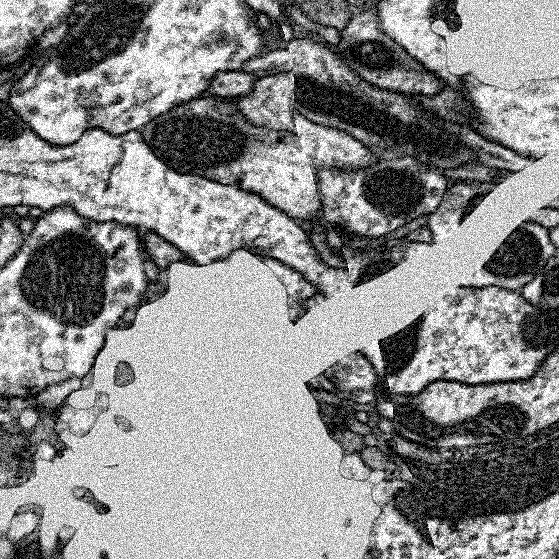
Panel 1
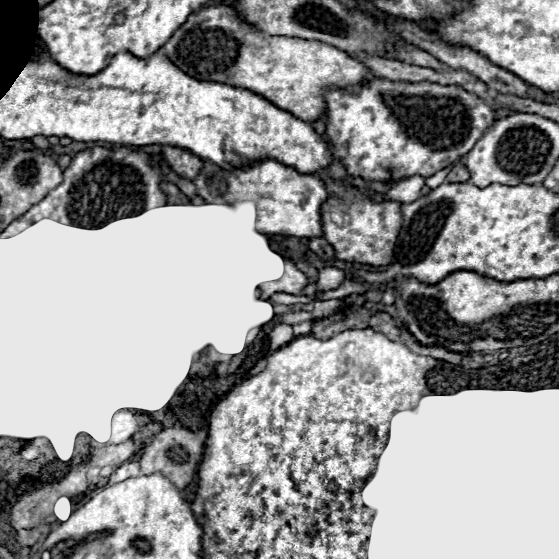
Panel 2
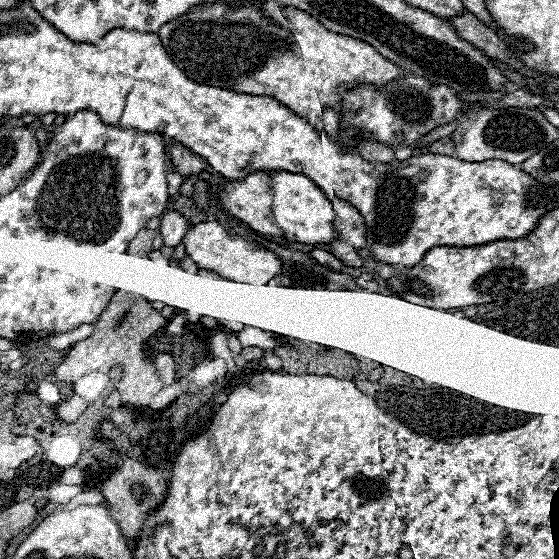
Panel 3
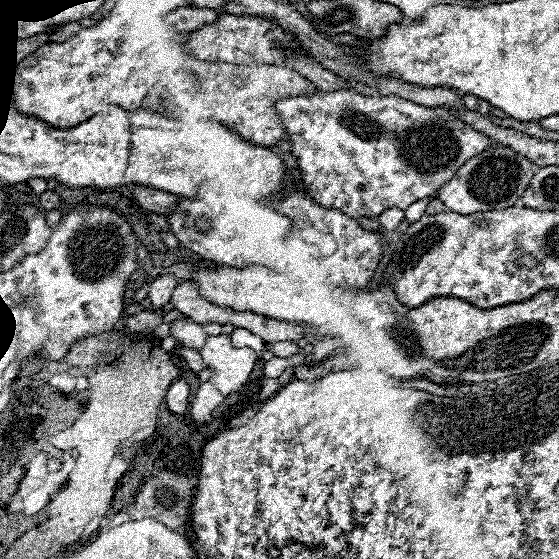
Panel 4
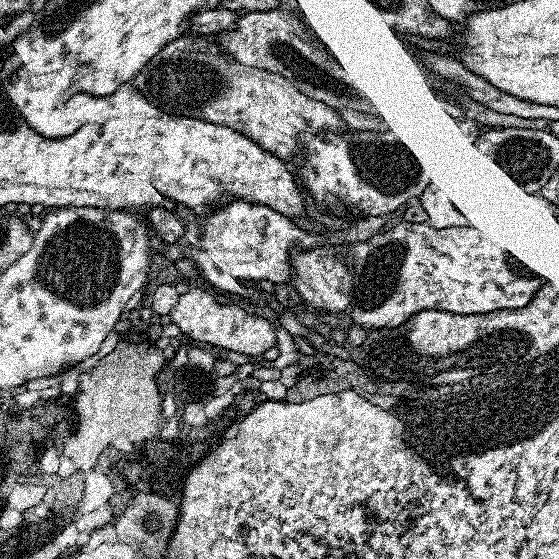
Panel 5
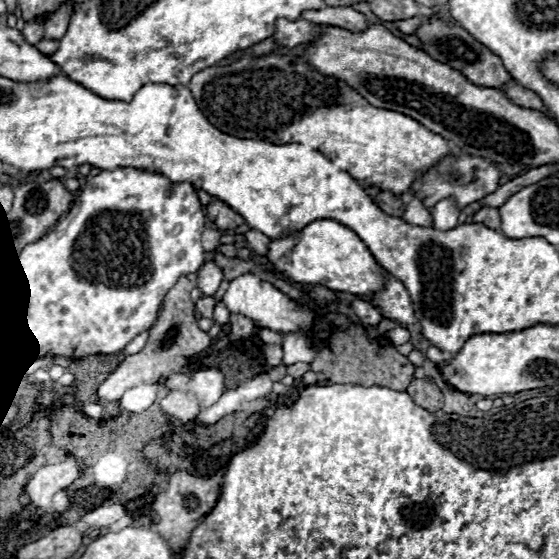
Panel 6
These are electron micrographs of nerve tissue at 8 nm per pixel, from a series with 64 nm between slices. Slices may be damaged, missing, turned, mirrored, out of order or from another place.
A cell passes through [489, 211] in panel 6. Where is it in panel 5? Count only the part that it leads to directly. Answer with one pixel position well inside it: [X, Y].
[414, 215]

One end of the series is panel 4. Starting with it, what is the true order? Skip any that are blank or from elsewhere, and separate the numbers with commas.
4, 2, 5, 1, 3, 6

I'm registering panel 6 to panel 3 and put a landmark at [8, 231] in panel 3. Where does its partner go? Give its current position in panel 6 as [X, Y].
[46, 275]

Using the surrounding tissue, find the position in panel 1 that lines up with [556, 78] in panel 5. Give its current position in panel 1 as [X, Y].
[537, 129]

